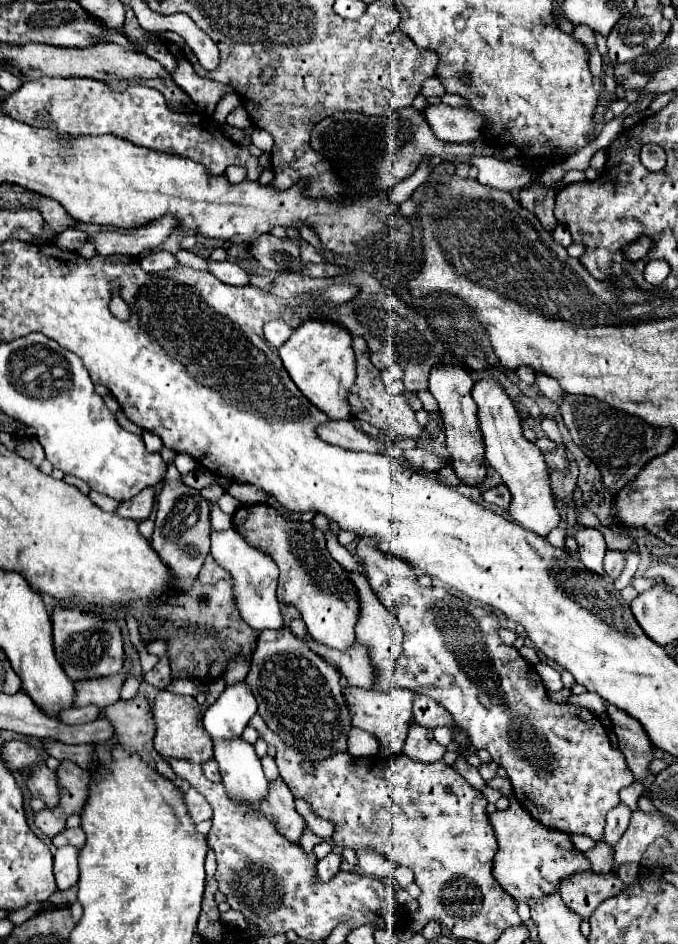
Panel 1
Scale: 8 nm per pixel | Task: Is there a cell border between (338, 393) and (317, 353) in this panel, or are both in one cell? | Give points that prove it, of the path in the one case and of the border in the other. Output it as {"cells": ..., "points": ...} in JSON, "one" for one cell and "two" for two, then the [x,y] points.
{"cells":"one","points":[[314,368]]}

